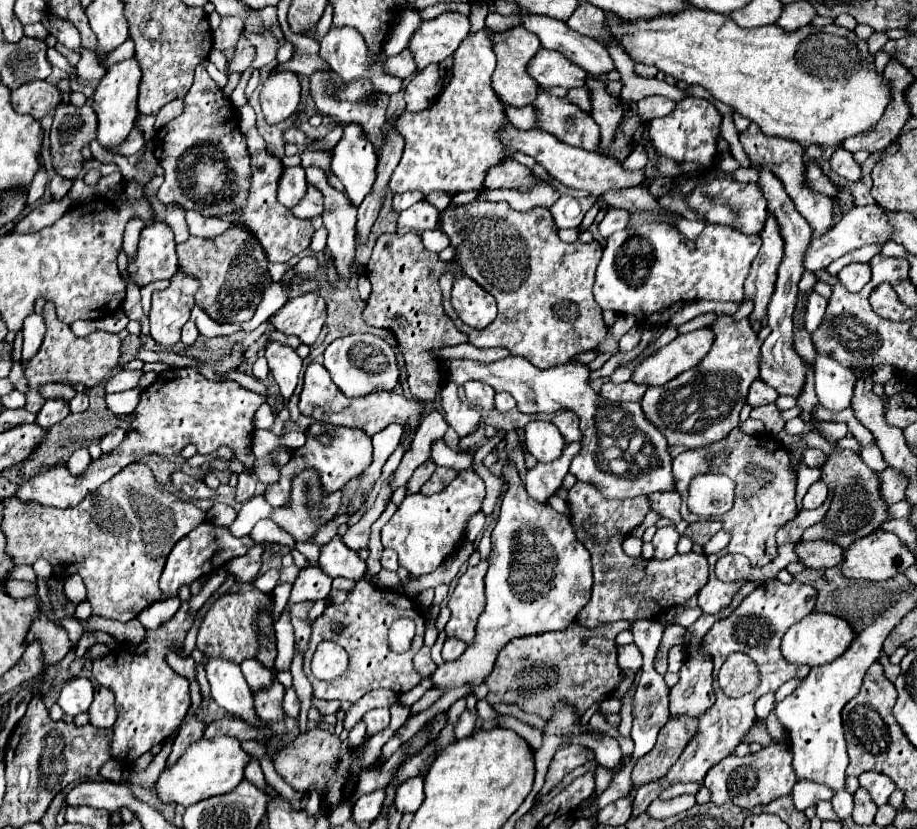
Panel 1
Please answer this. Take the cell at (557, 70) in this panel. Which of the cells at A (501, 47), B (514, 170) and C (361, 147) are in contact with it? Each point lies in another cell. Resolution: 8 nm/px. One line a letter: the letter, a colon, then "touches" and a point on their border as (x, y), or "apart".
A: touches (527, 68)
B: apart
C: apart

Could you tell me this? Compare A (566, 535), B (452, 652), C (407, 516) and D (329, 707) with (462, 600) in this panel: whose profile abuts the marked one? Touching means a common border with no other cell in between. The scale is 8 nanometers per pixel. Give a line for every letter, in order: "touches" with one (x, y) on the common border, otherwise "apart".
A: touches (484, 605)
B: touches (459, 639)
C: apart
D: apart

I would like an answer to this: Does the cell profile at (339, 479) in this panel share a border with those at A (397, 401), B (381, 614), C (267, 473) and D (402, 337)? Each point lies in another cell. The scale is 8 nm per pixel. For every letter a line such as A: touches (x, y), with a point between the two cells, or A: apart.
A: touches (351, 427)
B: apart
C: touches (279, 478)
D: apart

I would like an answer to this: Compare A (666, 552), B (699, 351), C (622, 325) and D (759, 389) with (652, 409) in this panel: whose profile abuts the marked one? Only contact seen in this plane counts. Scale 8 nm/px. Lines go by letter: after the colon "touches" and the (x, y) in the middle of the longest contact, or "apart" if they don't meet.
A: apart
B: touches (689, 368)
C: apart
D: touches (749, 388)

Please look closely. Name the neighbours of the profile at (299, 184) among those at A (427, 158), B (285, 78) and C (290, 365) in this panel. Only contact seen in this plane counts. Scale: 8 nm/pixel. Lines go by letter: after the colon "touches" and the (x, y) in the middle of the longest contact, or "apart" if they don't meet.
A: apart
B: apart
C: apart

